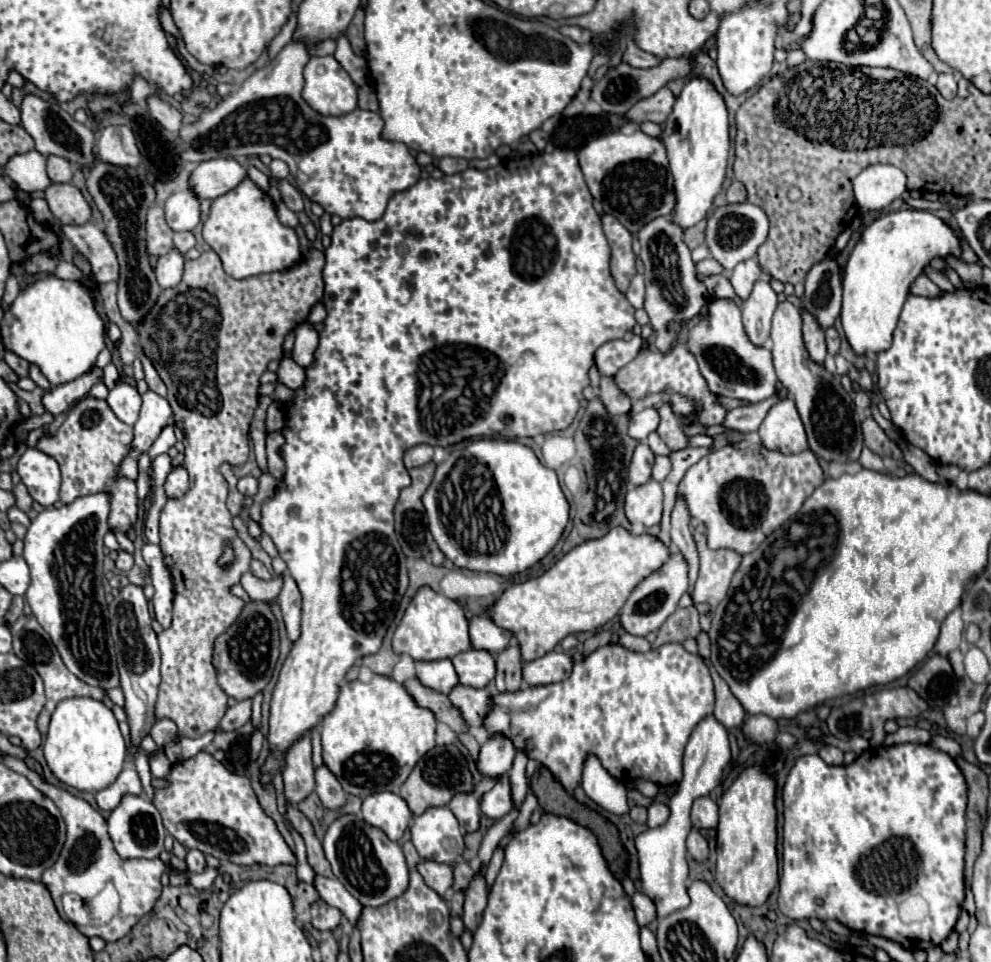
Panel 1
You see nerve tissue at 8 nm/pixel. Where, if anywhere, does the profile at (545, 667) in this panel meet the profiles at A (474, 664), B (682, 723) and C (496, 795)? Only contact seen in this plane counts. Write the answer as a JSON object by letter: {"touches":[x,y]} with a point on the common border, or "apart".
{"A":"apart","B":{"touches":[551,683]},"C":"apart"}

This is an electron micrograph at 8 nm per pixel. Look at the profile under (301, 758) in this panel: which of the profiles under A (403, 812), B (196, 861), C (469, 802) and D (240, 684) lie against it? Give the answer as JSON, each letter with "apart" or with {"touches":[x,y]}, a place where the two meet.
{"A":"apart","B":"apart","C":"apart","D":"apart"}

